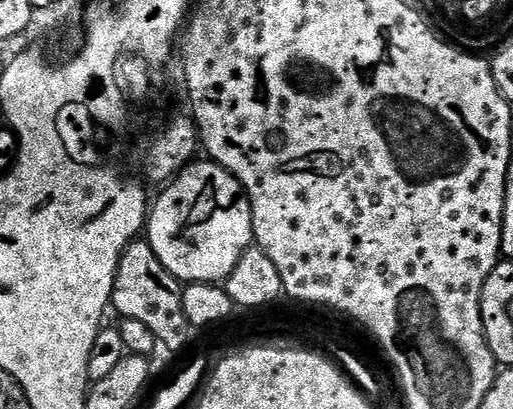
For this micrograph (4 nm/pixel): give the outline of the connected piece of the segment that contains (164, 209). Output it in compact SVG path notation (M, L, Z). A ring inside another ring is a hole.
M197 158L162 188L161 197L152 201L147 221L147 239L159 262L185 284L224 282L254 243L251 202L245 187L222 164Z

